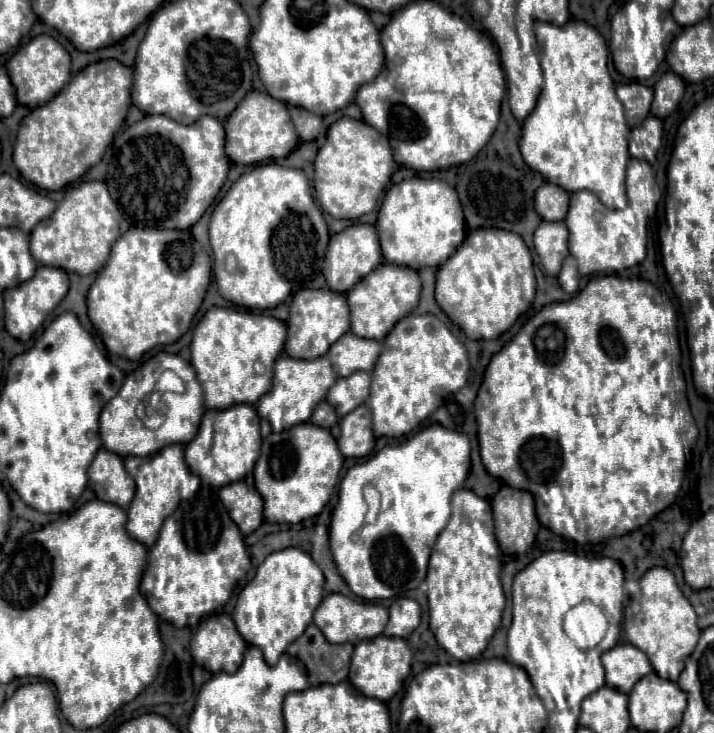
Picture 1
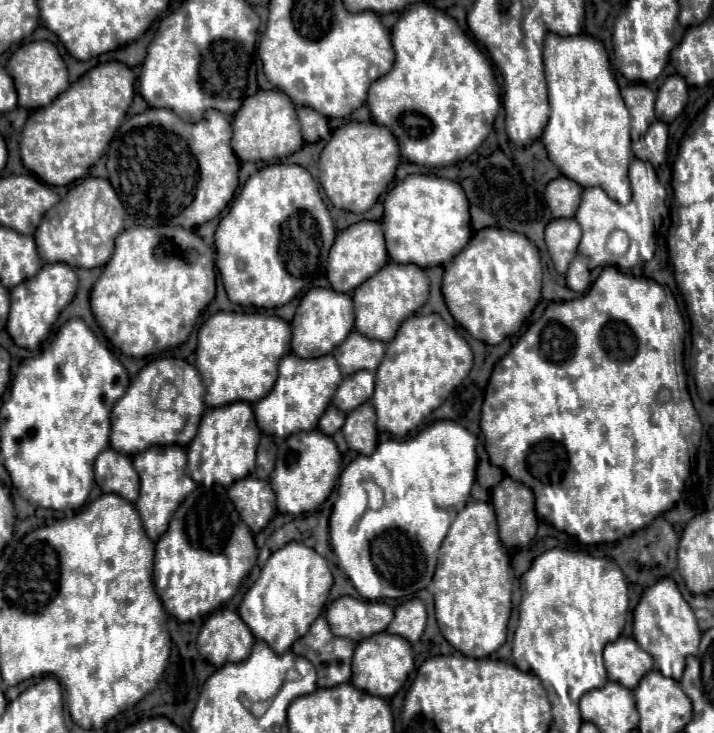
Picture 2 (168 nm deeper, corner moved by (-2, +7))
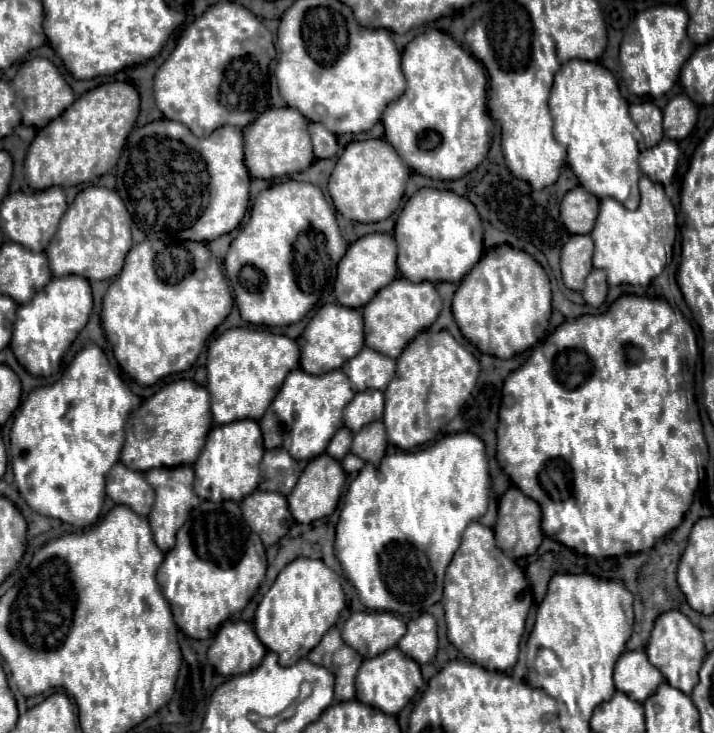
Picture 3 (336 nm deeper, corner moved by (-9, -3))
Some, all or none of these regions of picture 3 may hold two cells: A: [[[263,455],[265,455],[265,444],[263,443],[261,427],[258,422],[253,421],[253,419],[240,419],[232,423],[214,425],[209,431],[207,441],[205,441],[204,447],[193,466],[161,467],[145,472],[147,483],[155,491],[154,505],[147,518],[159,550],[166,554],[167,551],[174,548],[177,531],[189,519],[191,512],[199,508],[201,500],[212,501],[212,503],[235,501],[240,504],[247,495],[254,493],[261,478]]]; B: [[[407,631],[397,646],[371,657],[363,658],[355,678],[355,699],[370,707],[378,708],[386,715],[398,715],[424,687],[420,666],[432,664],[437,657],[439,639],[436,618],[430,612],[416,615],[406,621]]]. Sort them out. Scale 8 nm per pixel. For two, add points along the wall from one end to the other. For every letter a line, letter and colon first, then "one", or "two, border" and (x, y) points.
A: two, border (193, 466), (194, 477), (192, 487), (200, 500)
B: two, border (397, 646), (399, 650), (420, 665)

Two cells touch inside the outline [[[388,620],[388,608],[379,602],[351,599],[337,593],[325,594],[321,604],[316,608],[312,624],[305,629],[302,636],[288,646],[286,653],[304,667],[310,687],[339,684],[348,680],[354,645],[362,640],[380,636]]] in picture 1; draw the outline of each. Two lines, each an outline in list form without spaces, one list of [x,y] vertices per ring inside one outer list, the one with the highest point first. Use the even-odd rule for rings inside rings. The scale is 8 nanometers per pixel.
[[[343,594],[324,595],[321,604],[316,608],[312,623],[321,629],[321,633],[332,644],[359,644],[362,640],[376,638],[384,631],[389,620],[388,608],[379,602],[362,601]]]
[[[312,623],[288,646],[286,653],[304,667],[310,687],[317,687],[348,680],[353,651],[354,644],[328,642],[321,629]]]

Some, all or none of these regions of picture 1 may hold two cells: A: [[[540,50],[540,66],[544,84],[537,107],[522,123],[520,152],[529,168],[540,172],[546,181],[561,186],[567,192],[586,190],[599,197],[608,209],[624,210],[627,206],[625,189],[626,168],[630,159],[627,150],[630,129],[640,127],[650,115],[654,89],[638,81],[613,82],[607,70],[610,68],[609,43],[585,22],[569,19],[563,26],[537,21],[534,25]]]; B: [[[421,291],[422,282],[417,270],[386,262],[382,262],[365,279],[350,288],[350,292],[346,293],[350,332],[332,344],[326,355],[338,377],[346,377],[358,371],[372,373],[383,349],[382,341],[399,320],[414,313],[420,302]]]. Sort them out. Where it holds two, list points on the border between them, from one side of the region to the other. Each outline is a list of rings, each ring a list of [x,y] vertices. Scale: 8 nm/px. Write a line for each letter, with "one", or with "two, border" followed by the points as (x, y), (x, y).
A: two, border (617, 82), (615, 85), (615, 95), (623, 107), (624, 118), (629, 129)
B: two, border (350, 331), (361, 338), (381, 341)

